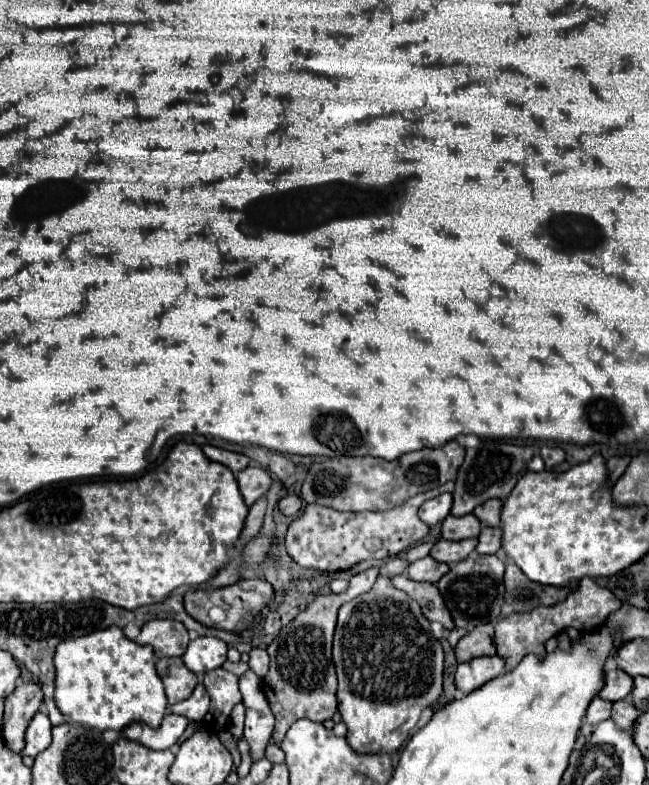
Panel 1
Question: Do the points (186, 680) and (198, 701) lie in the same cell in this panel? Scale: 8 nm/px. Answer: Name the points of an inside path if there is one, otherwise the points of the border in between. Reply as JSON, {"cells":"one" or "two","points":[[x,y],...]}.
{"cells":"two","points":[[169,706],[190,697],[192,691],[201,680]]}

